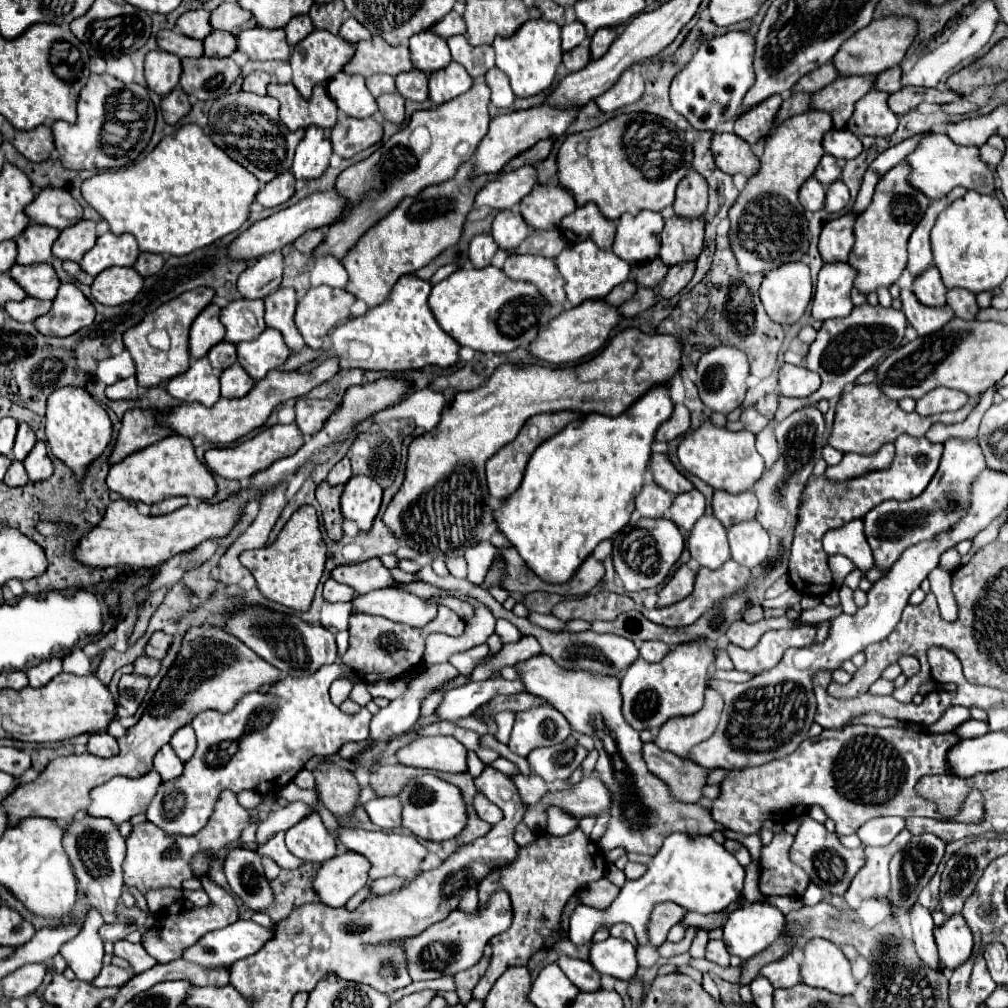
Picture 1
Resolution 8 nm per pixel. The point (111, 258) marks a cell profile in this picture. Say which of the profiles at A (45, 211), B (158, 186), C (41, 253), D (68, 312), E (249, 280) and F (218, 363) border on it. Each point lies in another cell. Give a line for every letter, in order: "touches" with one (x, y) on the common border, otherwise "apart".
A: apart
B: touches (128, 233)
C: apart
D: apart
E: apart
F: apart

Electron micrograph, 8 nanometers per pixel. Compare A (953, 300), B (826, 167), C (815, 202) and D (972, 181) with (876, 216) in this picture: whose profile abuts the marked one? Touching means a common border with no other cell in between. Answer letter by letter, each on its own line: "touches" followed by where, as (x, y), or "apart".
A: apart
B: apart
C: apart
D: touches (913, 185)

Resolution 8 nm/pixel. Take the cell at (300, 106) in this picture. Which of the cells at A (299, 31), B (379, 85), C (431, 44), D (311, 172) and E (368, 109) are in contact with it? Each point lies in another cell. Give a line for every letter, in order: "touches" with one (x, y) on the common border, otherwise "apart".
A: apart
B: apart
C: apart
D: touches (318, 127)
E: touches (332, 100)

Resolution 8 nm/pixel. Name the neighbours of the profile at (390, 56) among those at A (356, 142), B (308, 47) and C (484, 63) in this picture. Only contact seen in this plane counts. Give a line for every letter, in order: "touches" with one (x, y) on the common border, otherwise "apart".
A: apart
B: touches (350, 58)
C: apart

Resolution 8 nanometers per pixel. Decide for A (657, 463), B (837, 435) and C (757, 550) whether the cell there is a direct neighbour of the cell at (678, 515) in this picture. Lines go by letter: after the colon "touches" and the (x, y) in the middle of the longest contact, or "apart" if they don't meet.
A: touches (684, 492)
B: apart
C: apart

